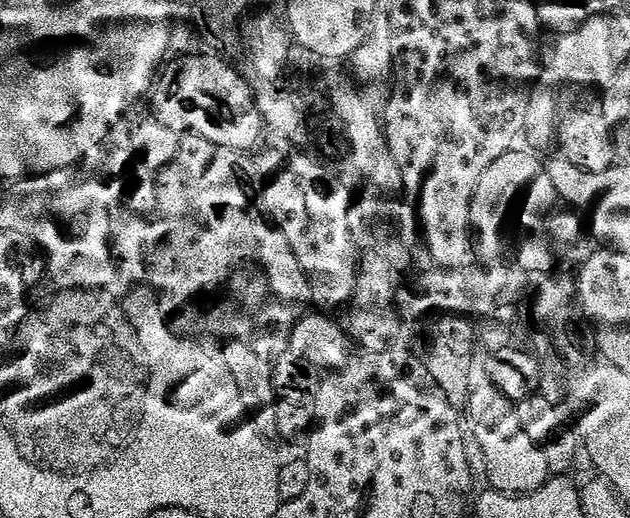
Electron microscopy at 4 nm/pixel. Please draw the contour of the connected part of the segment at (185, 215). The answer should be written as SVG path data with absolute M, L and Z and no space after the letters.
M186 134L182 136L180 150L168 166L157 171L156 206L147 214L126 214L123 220L115 219L112 224L112 255L122 273L131 282L145 282L156 293L158 310L162 313L174 335L183 338L202 338L198 336L223 336L223 341L239 340L244 346L252 346L256 354L265 360L275 361L280 354L290 351L290 339L296 322L307 315L312 304L312 285L304 274L296 254L292 254L292 246L288 246L288 238L266 215L262 207L262 176L258 173L257 163L247 154L227 147L208 142L203 136Z

